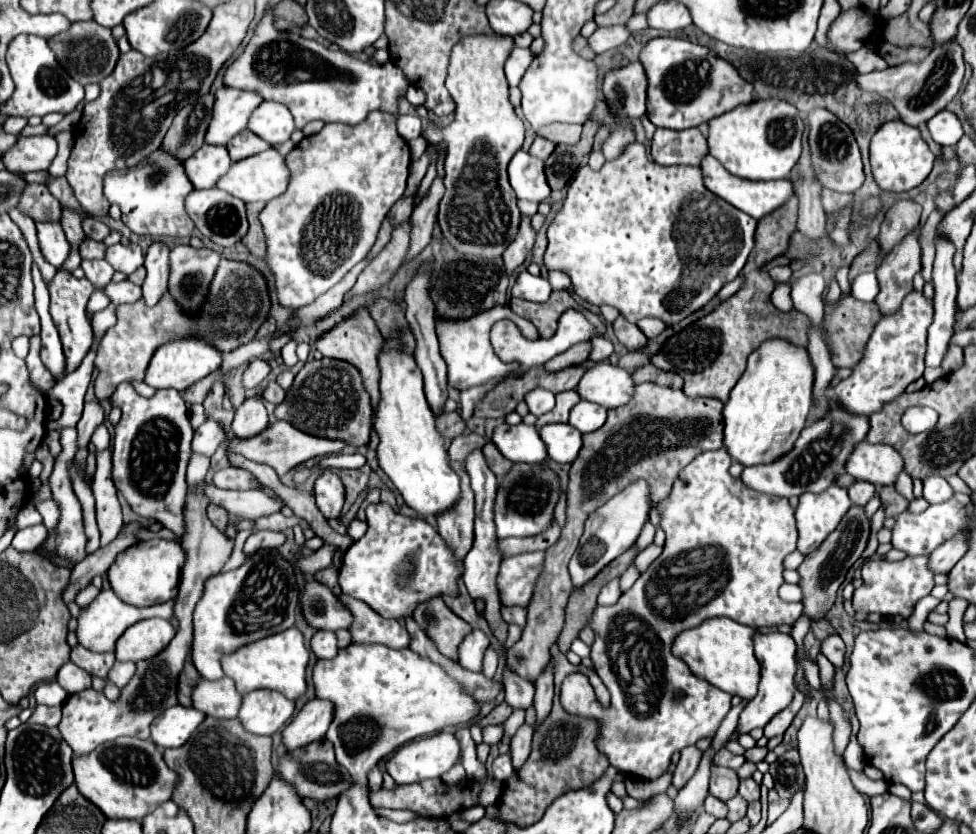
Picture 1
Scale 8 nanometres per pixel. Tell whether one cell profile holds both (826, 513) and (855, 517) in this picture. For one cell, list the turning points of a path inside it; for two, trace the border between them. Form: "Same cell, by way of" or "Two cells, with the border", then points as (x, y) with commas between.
Two cells, with the border (805, 557), (822, 545), (822, 542), (838, 527), (838, 524), (853, 504)

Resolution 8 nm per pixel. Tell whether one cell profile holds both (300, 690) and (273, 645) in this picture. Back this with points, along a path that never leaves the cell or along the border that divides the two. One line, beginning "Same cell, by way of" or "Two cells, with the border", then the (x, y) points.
Same cell, by way of (288, 667)

